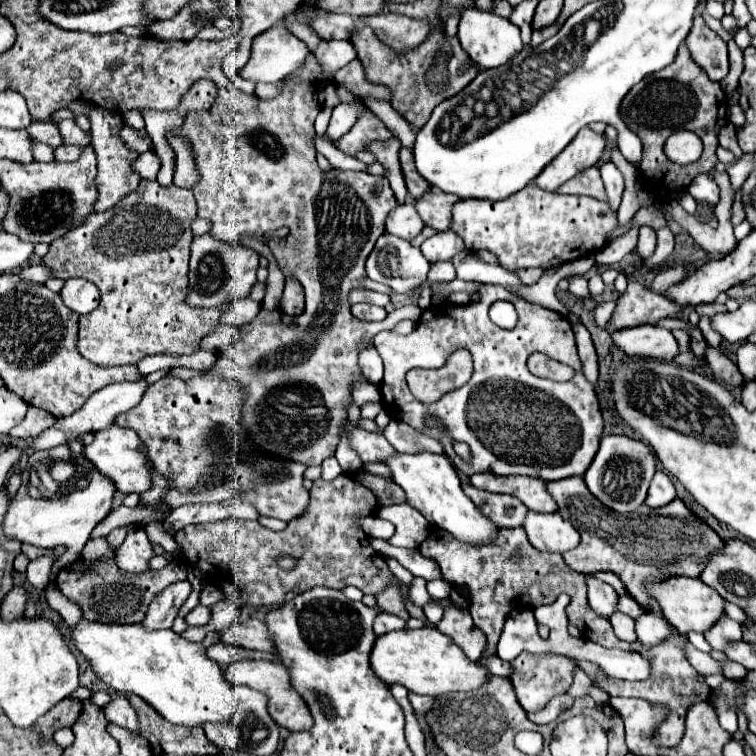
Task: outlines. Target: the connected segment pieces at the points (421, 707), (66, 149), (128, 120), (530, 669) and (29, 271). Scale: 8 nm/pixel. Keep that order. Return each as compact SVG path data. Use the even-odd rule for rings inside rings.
M411 692L411 694L409 694L409 702L411 702L415 714L421 716L421 714L425 714L425 712L431 708L433 698L431 698L431 696L419 696L419 694L413 694L413 692Z
M61 144L59 148L53 150L53 154L55 154L57 162L73 162L73 160L79 158L81 148L79 146L65 146L65 144Z
M129 110L129 112L125 112L125 114L123 114L123 122L125 122L127 126L135 128L135 130L143 130L143 128L145 128L139 110Z
M521 652L515 660L511 660L511 682L517 694L519 704L525 708L525 712L535 712L541 710L555 694L563 694L571 682L573 682L573 660L557 654L531 654L531 652Z
M33 264L33 266L23 268L19 274L21 274L21 278L27 278L31 282L45 282L47 278L53 276L53 270L45 264Z

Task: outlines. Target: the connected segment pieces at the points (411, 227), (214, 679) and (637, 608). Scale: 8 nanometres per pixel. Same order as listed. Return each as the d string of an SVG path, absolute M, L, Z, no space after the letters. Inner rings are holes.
M409 202L391 210L385 220L385 230L393 236L403 238L403 240L413 240L423 230L423 226L425 224L421 222L419 214L415 212L413 204L409 204Z
M81 620L73 628L73 642L91 662L93 672L111 688L143 698L165 720L179 726L221 724L235 714L235 688L225 682L219 666L209 660L207 648L217 636L211 632L201 642L189 642L173 630L147 632L141 624L91 624Z
M621 596L619 610L625 612L625 614L629 614L631 618L637 618L637 616L641 616L645 612L645 608L641 608L641 604L633 596Z

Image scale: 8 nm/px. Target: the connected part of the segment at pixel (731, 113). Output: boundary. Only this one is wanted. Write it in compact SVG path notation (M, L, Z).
M728 105L728 120L736 127L740 127L745 123L745 114L740 105Z

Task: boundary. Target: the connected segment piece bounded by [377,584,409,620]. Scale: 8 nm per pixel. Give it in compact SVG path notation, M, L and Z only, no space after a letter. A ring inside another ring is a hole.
M389 584L383 592L377 594L377 604L385 610L391 612L395 616L401 616L403 620L409 620L409 612L405 610L403 598L401 598L401 588L395 584Z

